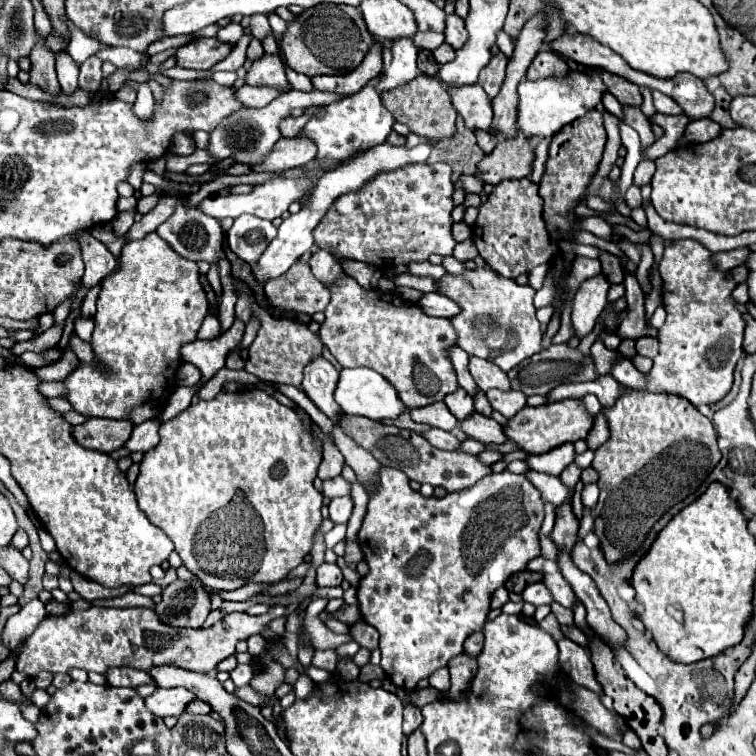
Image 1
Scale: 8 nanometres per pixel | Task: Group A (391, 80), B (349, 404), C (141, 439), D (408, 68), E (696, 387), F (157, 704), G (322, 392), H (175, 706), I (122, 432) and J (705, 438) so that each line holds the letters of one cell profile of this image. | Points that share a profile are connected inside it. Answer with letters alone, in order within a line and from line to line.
A D
B
C
E
F H
G
I
J

